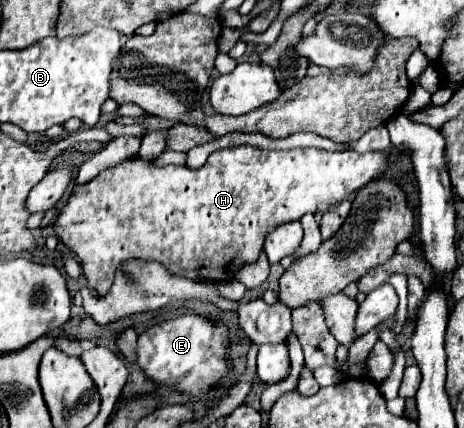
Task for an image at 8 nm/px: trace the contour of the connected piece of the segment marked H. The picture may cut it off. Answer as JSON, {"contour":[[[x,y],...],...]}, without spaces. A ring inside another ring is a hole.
{"contour":[[[226,148],[210,154],[206,164],[198,170],[192,170],[184,164],[156,166],[154,162],[134,156],[120,162],[116,168],[102,170],[88,184],[76,186],[54,222],[54,232],[78,256],[84,276],[98,296],[108,294],[118,264],[130,258],[160,262],[170,274],[190,280],[228,282],[244,264],[258,260],[264,248],[264,236],[268,236],[268,232],[280,224],[300,220],[304,214],[316,214],[334,208],[352,192],[374,180],[386,168],[386,164],[388,156],[382,152],[326,152],[318,148]]]}

